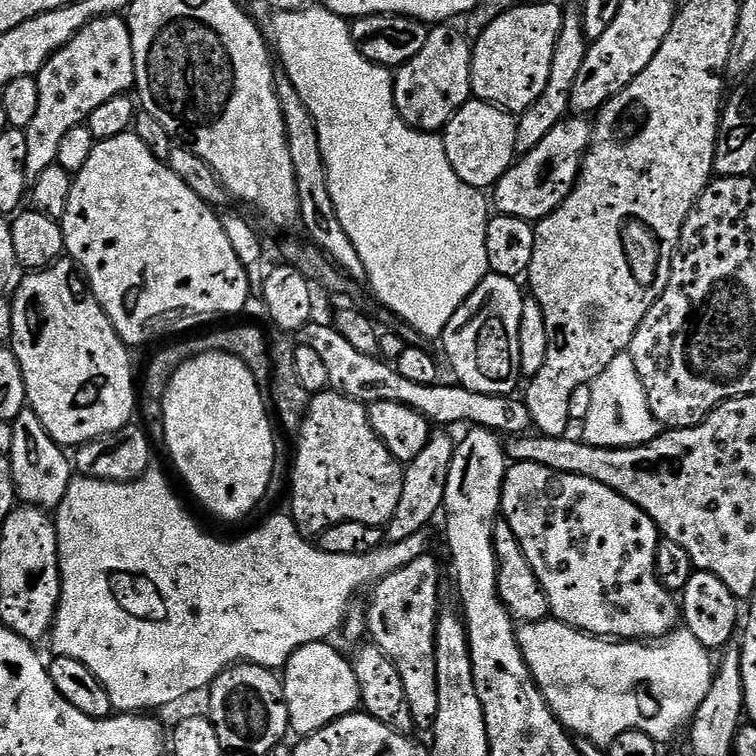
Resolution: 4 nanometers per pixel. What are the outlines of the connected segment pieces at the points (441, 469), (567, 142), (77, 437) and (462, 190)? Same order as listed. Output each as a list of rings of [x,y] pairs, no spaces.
[[[440,430],[428,437],[428,444],[418,454],[418,458],[407,461],[404,468],[402,498],[398,498],[398,510],[394,510],[392,519],[386,525],[386,536],[391,543],[402,542],[414,534],[425,531],[432,519],[437,519],[444,506],[444,487],[450,474],[452,459],[456,453],[457,441],[447,436],[447,431]]]
[[[566,118],[534,150],[523,153],[491,189],[490,200],[501,216],[537,221],[548,216],[572,192],[580,176],[584,156],[592,145],[593,125],[584,118]]]
[[[61,258],[52,265],[51,268],[41,268],[32,270],[27,273],[28,276],[20,285],[17,283],[16,296],[11,297],[12,313],[14,314],[14,330],[12,331],[12,339],[10,347],[12,353],[18,358],[20,369],[24,375],[24,385],[26,386],[26,394],[28,395],[26,404],[33,414],[42,422],[42,426],[50,434],[50,438],[55,444],[67,446],[69,449],[75,450],[81,444],[97,440],[103,436],[114,434],[118,430],[125,428],[127,424],[133,423],[132,411],[138,408],[138,388],[132,385],[132,360],[128,357],[130,352],[129,345],[123,344],[120,335],[114,330],[114,326],[109,322],[108,317],[100,314],[97,315],[96,332],[88,332],[92,328],[92,324],[88,321],[88,316],[84,312],[80,312],[76,316],[76,320],[72,320],[71,308],[76,304],[76,284],[72,281],[72,268],[74,272],[74,264],[71,259]]]
[[[309,6],[297,12],[277,12],[271,18],[273,19],[272,32],[276,35],[274,48],[278,53],[279,63],[280,60],[284,63],[281,64],[283,71],[288,73],[294,90],[298,90],[302,102],[306,102],[306,110],[310,110],[314,118],[318,130],[318,142],[322,146],[322,158],[328,175],[330,198],[334,198],[334,210],[338,214],[338,222],[342,222],[342,230],[350,234],[350,242],[354,242],[354,250],[358,250],[358,258],[362,258],[362,266],[366,266],[367,283],[372,284],[377,298],[394,315],[401,316],[404,319],[403,323],[415,332],[419,332],[421,337],[443,337],[446,322],[454,318],[454,310],[458,310],[458,306],[462,306],[462,302],[466,302],[466,298],[470,298],[474,289],[484,281],[485,276],[489,275],[486,258],[486,226],[490,219],[489,197],[481,189],[462,182],[462,178],[454,174],[454,166],[450,166],[450,158],[446,158],[443,135],[435,132],[420,132],[417,128],[411,128],[402,119],[394,102],[393,73],[387,68],[370,62],[360,53],[358,46],[354,46],[352,29],[345,17],[334,14],[323,6],[317,6],[317,8]]]

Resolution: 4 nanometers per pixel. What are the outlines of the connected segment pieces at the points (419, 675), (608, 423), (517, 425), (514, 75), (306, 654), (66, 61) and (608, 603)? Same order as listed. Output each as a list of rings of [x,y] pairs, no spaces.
[[[425,554],[410,566],[388,573],[375,585],[376,593],[368,605],[367,631],[400,672],[404,691],[411,698],[437,694],[436,624],[442,611],[440,605],[440,564]]]
[[[631,354],[614,358],[614,362],[610,362],[610,366],[606,366],[606,370],[602,370],[602,374],[592,381],[591,387],[593,401],[590,412],[582,422],[583,443],[599,448],[636,448],[660,435],[662,425],[650,410],[638,366],[634,366]]]
[[[311,320],[294,334],[294,339],[297,345],[314,349],[321,357],[326,365],[326,371],[328,371],[328,385],[333,391],[341,392],[344,396],[358,400],[360,403],[398,402],[418,410],[418,414],[427,417],[436,426],[464,423],[468,424],[464,426],[488,428],[490,431],[503,434],[508,438],[519,438],[532,428],[530,410],[523,399],[516,400],[515,395],[478,394],[469,388],[461,388],[456,382],[451,382],[452,384],[410,382],[410,378],[402,378],[400,371],[387,361],[358,352],[329,323],[326,325],[318,322],[318,320]]]
[[[523,4],[502,14],[472,44],[472,96],[513,114],[542,98],[565,13],[556,4]]]
[[[321,642],[318,644],[307,644],[306,646],[302,646],[300,649],[293,654],[290,661],[290,669],[292,668],[292,688],[290,684],[290,728],[293,733],[297,732],[297,737],[303,738],[305,736],[309,736],[310,733],[316,732],[320,728],[324,728],[330,722],[334,722],[338,718],[342,718],[343,716],[348,716],[351,712],[357,711],[361,707],[360,702],[362,702],[361,695],[361,686],[356,681],[355,678],[355,670],[353,665],[350,663],[349,657],[344,657],[342,653],[339,652],[336,648],[331,648],[331,643]]]
[[[123,15],[103,16],[78,30],[74,38],[70,38],[67,46],[53,54],[42,66],[42,70],[35,77],[38,82],[38,114],[30,122],[30,126],[24,129],[26,134],[26,174],[35,178],[46,170],[46,166],[56,163],[58,146],[62,138],[70,129],[81,127],[87,121],[88,115],[102,102],[110,102],[110,98],[118,98],[131,93],[136,86],[134,74],[134,50],[132,39],[128,29],[128,21]]]
[[[516,462],[509,467],[508,473],[504,476],[500,511],[502,519],[508,523],[510,530],[514,530],[514,538],[518,538],[518,542],[522,546],[522,554],[526,554],[526,558],[542,586],[542,590],[546,594],[548,611],[555,619],[564,624],[569,624],[580,632],[586,632],[590,636],[611,638],[616,642],[644,642],[649,638],[663,638],[677,627],[682,616],[677,597],[668,591],[667,586],[661,582],[660,576],[656,572],[656,551],[660,545],[662,533],[641,508],[634,506],[634,502],[630,502],[610,486],[602,486],[602,482],[594,482],[585,476],[562,474],[558,470],[550,470],[546,466]]]

